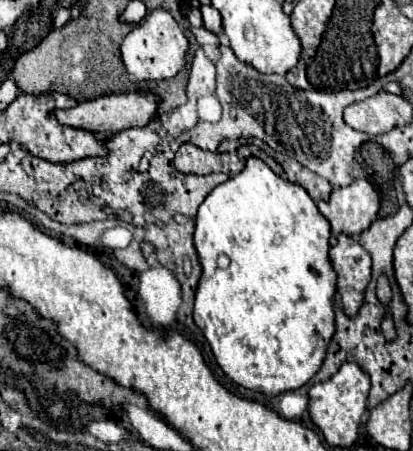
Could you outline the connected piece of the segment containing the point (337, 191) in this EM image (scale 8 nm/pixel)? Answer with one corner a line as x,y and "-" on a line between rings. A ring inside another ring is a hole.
362,178
350,186
334,188
330,198
326,201
320,200
317,207
332,226
330,244
334,246
340,232
348,236
358,236
377,219
380,195
366,178

